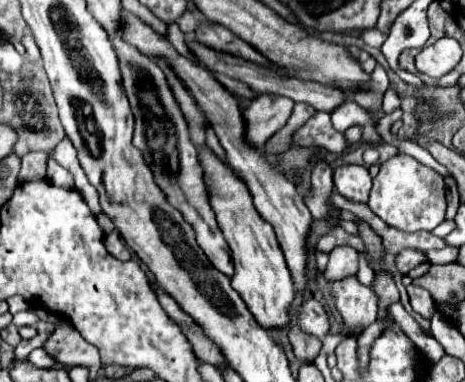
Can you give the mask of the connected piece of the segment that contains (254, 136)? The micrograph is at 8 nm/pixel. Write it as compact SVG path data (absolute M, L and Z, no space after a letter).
M260 94L258 98L254 98L244 112L248 142L262 148L266 140L286 124L292 108L294 102L284 96Z

